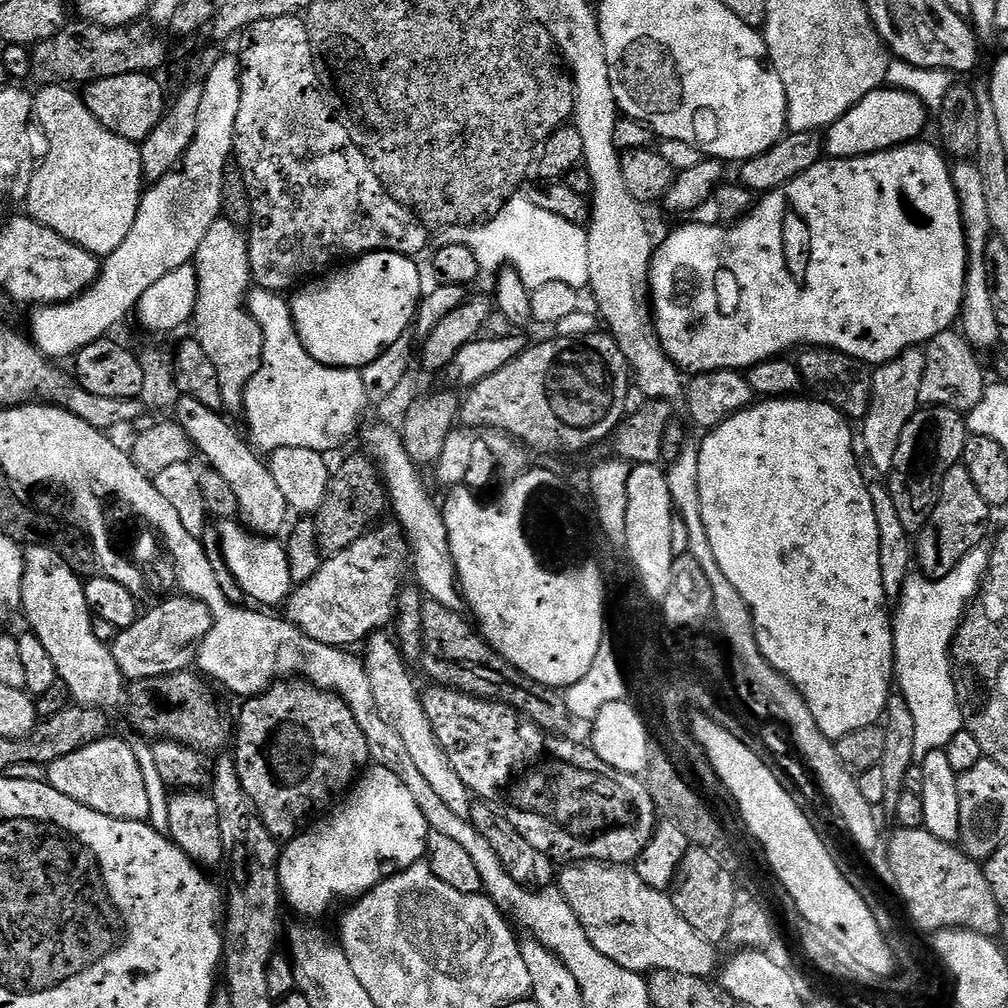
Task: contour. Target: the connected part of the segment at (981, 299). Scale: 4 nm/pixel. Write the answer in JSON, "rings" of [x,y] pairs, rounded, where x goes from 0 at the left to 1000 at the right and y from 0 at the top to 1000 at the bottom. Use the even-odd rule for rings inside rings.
{"rings":[[[952,157],[943,164],[944,180],[950,192],[952,211],[956,221],[956,235],[960,245],[960,271],[958,272],[958,288],[956,289],[956,307],[952,309],[951,320],[956,321],[954,332],[969,347],[984,345],[992,337],[994,326],[990,319],[990,312],[986,312],[986,299],[982,297],[982,280],[978,272],[978,244],[985,236],[982,215],[977,195],[977,178],[967,158]]]}

